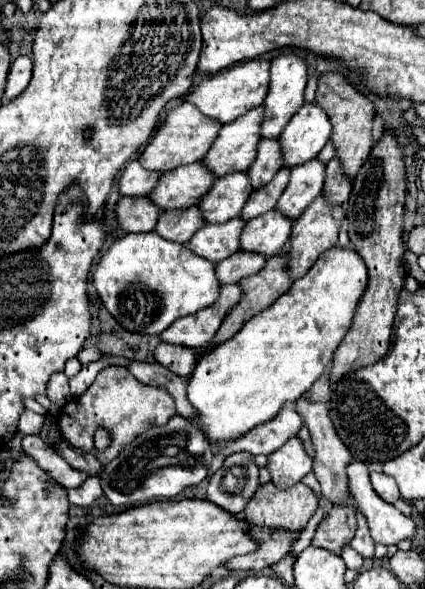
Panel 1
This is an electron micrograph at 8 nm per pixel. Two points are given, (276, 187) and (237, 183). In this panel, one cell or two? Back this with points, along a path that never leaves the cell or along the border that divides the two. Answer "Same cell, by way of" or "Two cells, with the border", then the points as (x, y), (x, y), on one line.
Two cells, with the border (239, 217), (242, 208), (244, 208), (244, 206), (246, 205), (246, 202), (248, 201), (248, 198), (250, 197), (250, 194), (253, 192), (253, 190)

